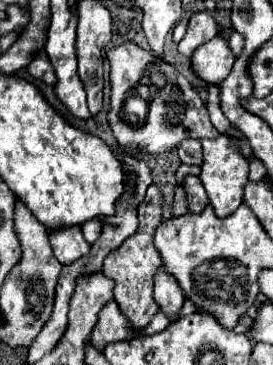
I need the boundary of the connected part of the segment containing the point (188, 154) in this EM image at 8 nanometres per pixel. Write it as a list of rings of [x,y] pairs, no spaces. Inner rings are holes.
[[[184,139],[184,143],[180,143],[180,147],[176,147],[178,159],[186,165],[200,165],[202,163],[202,147],[200,141],[196,139]]]

